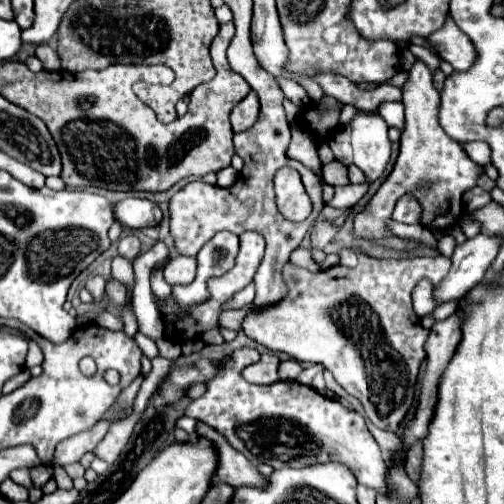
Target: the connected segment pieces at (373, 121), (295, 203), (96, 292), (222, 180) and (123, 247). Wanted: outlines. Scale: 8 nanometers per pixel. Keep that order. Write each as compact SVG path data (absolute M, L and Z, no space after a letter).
M363 111L351 121L355 165L367 175L369 183L375 183L389 163L391 141L387 129L379 115L365 115Z
M290 167L279 169L273 180L280 213L291 221L307 218L311 201L303 187L300 174Z
M91 277L85 287L91 291L91 295L95 297L95 301L103 299L103 295L105 295L105 279L103 277Z
M232 166L225 167L225 169L221 169L221 171L217 173L217 185L221 185L221 187L231 187L231 185L237 181L237 177L239 177L239 173L237 173Z
M127 235L127 237L123 237L121 241L119 241L119 255L121 257L125 257L125 259L135 259L137 255L139 255L139 249L141 249L141 243L139 243L139 239L135 237L135 235Z

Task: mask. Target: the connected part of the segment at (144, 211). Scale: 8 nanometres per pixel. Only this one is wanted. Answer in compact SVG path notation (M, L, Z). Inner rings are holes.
M125 199L115 205L115 219L131 229L159 225L157 203L149 199Z

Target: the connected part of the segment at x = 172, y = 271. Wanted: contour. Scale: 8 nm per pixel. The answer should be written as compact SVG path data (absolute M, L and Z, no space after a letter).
M181 255L175 261L167 263L167 267L163 269L163 277L171 287L173 285L189 285L195 279L195 267L197 267L195 257Z

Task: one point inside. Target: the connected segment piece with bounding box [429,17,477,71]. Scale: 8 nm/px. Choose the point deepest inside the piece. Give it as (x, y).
(452, 44)

